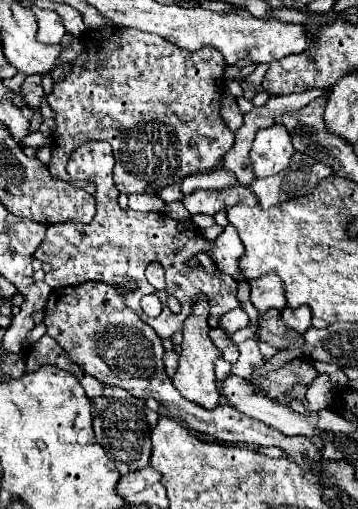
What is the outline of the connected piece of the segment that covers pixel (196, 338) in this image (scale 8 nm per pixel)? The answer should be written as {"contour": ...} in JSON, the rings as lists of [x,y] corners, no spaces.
{"contour":[[[201,299],[193,307],[193,313],[187,317],[187,321],[183,325],[179,367],[171,381],[187,401],[191,401],[203,409],[213,409],[215,405],[219,405],[219,397],[221,397],[217,393],[217,385],[215,385],[215,361],[221,357],[221,351],[215,347],[215,343],[209,337],[207,319],[209,319],[209,303],[205,303],[205,299]]]}

